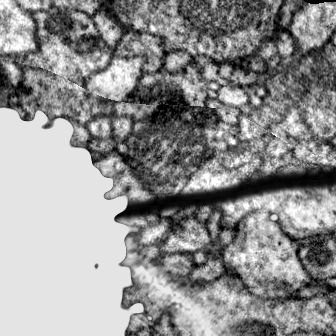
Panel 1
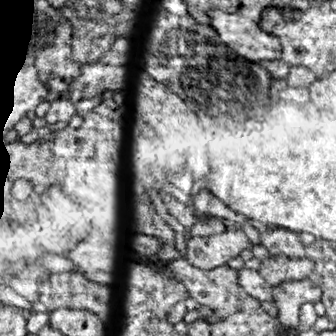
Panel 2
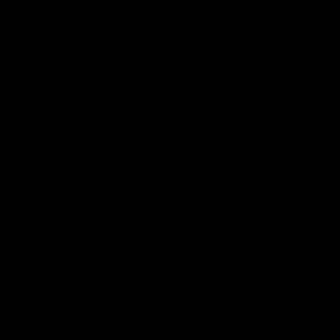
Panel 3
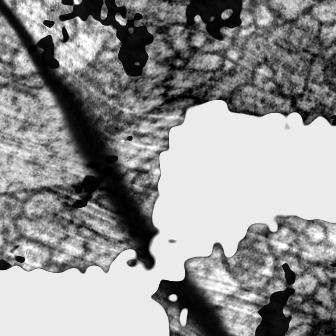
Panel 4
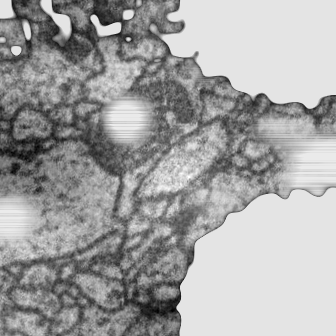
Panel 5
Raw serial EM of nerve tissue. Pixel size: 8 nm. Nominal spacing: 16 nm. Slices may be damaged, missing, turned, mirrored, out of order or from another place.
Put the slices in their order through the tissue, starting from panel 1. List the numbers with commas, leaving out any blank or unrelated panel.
1, 4, 2, 5

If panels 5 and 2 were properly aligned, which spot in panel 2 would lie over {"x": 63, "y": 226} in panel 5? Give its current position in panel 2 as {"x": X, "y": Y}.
{"x": 259, "y": 189}

